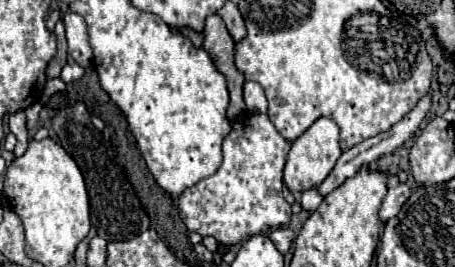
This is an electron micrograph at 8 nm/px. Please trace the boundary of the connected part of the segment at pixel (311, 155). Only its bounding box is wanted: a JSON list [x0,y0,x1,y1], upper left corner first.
[283,118,341,194]

